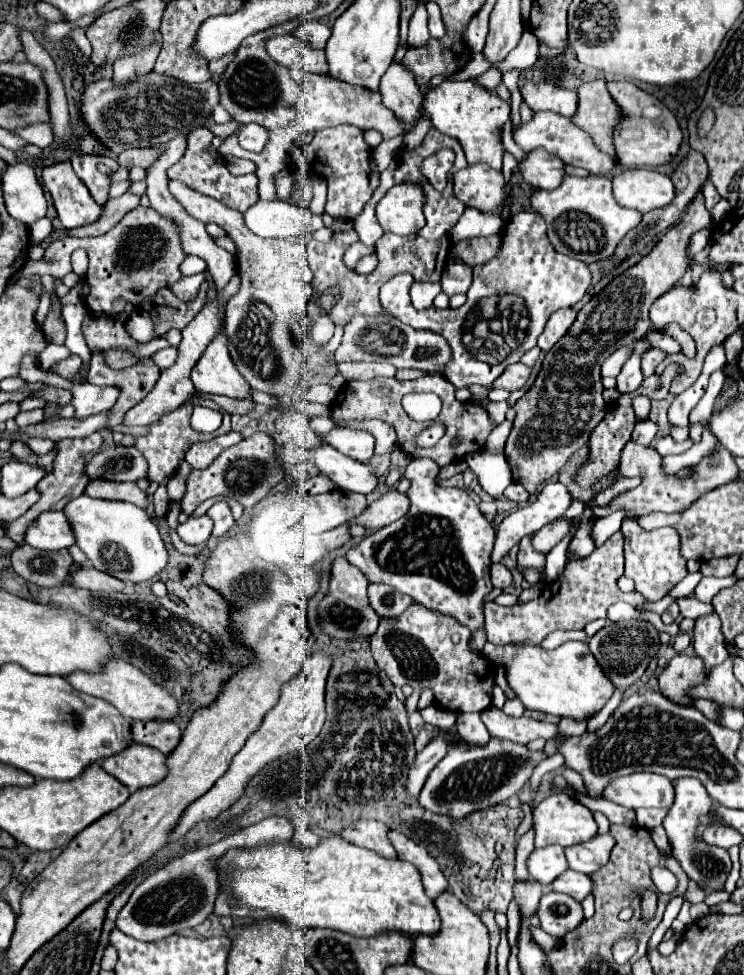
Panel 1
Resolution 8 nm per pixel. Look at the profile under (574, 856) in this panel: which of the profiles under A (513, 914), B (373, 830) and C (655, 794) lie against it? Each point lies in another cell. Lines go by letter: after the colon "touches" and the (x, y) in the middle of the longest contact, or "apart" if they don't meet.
A: apart
B: apart
C: apart

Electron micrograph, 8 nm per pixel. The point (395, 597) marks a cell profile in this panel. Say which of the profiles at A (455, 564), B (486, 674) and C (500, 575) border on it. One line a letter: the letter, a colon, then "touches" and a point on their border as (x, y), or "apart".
A: touches (395, 589)
B: touches (400, 615)
C: apart

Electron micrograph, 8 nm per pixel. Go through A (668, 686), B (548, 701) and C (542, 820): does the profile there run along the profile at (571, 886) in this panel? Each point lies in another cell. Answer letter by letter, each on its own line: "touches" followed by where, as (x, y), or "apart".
A: apart
B: apart
C: apart

